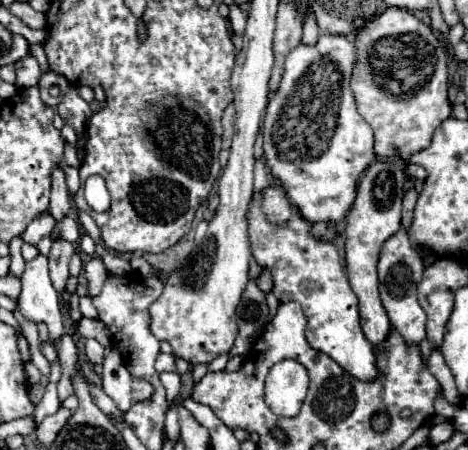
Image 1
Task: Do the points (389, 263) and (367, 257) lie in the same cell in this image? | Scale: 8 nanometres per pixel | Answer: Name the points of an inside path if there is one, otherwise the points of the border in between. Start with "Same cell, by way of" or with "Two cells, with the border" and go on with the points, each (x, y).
Two cells, with the border (391, 328), (388, 314), (380, 299), (377, 264), (382, 245), (401, 228)

